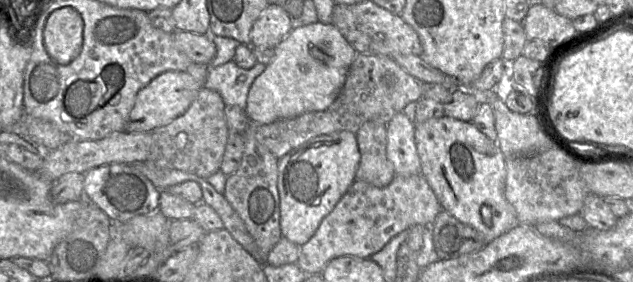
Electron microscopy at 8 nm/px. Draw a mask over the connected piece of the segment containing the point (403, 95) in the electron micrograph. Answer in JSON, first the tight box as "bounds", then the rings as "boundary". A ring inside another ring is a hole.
{"bounds":[248,53,425,159],"boundary":[[[358,53],[353,59],[340,93],[327,109],[279,119],[269,124],[258,124],[249,119],[248,131],[280,159],[314,137],[344,130],[356,134],[367,121],[388,123],[395,114],[402,112],[407,104],[422,98],[423,84],[425,83],[408,74],[391,57]]]}

